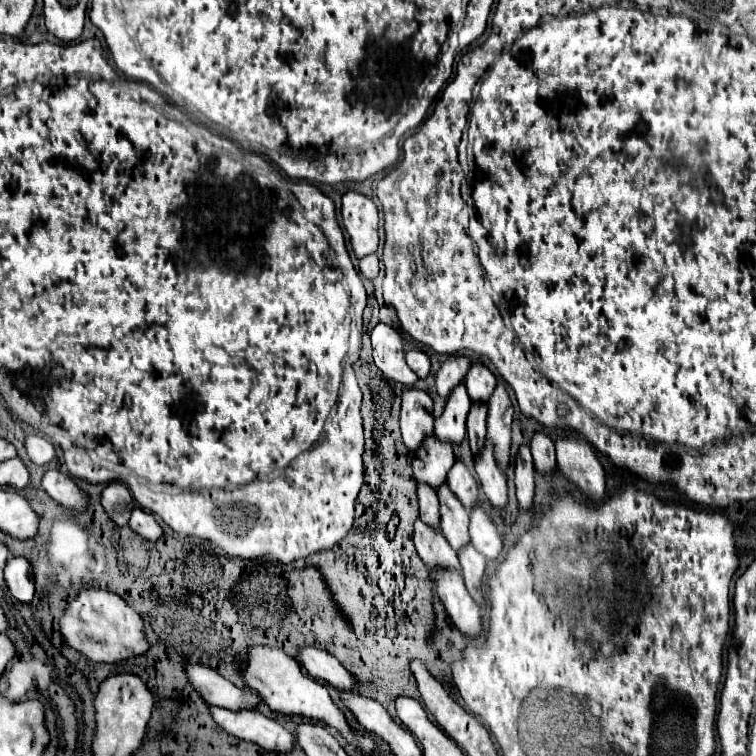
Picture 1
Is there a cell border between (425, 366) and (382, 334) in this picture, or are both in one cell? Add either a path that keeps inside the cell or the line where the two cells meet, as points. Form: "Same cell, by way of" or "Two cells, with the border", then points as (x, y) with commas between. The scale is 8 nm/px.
Two cells, with the border (407, 347), (405, 355), (407, 365), (417, 374), (418, 379)

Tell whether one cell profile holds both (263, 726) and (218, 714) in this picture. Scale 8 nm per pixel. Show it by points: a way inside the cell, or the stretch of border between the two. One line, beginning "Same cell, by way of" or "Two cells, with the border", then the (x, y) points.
Same cell, by way of (243, 723)

